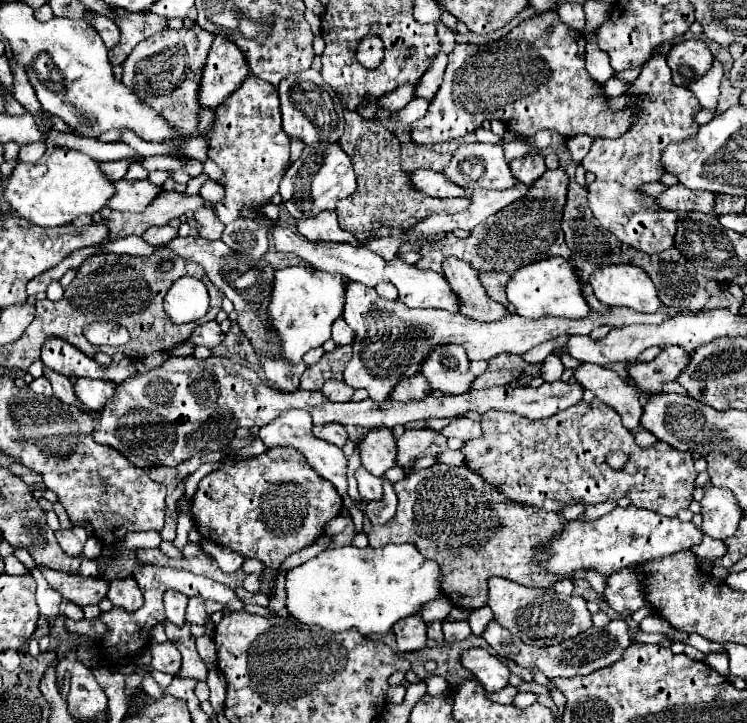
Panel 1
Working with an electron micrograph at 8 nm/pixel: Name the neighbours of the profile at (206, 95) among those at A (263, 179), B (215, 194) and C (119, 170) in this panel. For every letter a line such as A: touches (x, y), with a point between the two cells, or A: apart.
A: touches (233, 90)
B: apart
C: apart

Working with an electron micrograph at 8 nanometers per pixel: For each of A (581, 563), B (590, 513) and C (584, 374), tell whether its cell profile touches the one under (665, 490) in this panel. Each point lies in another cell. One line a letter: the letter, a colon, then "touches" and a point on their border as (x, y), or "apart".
A: touches (653, 511)
B: touches (600, 503)
C: touches (617, 413)

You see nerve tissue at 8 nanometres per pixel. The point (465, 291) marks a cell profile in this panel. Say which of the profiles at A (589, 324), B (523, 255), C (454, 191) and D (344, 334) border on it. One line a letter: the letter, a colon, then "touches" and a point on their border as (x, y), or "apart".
A: touches (483, 320)
B: touches (459, 259)
C: apart
D: apart

